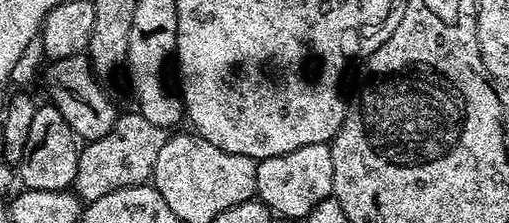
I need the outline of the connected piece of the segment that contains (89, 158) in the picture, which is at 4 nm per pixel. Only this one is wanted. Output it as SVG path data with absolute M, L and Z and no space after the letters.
M123 112L115 119L108 135L100 135L100 139L85 142L81 146L73 192L83 203L89 203L124 187L147 184L154 176L156 155L160 155L167 136L167 129L156 127L156 123L148 123L142 113Z

